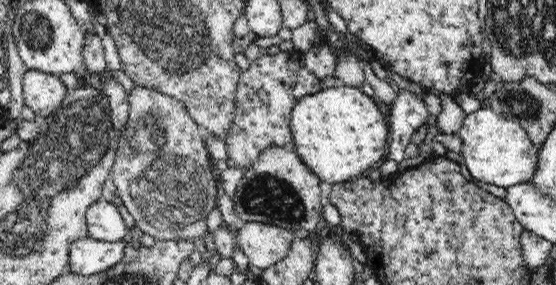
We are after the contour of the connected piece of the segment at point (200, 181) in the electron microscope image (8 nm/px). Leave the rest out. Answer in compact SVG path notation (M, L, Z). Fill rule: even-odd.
M136 85L129 93L129 116L126 126L118 133L118 152L110 178L117 197L144 234L153 236L155 240L194 240L197 249L201 251L205 249L203 239L206 220L216 207L216 184L209 166L205 141L198 127L181 100L154 88Z

